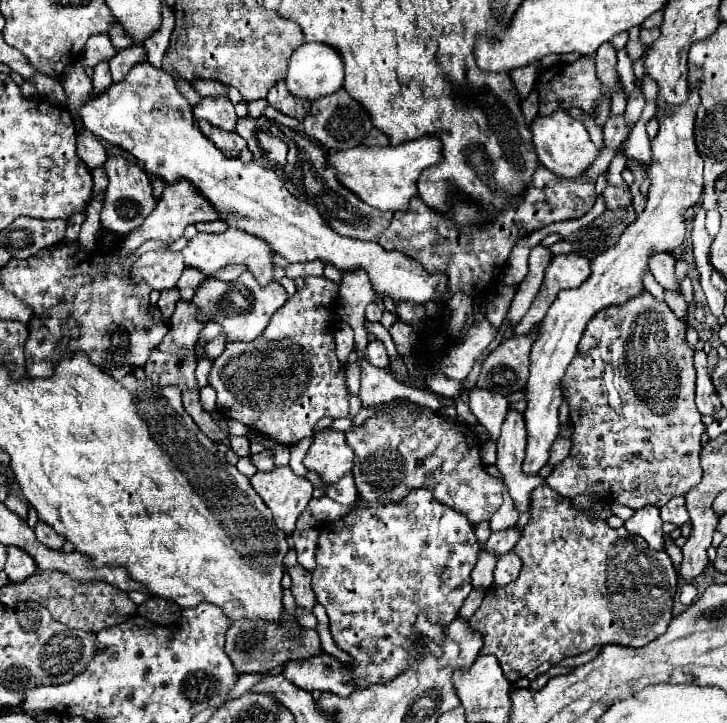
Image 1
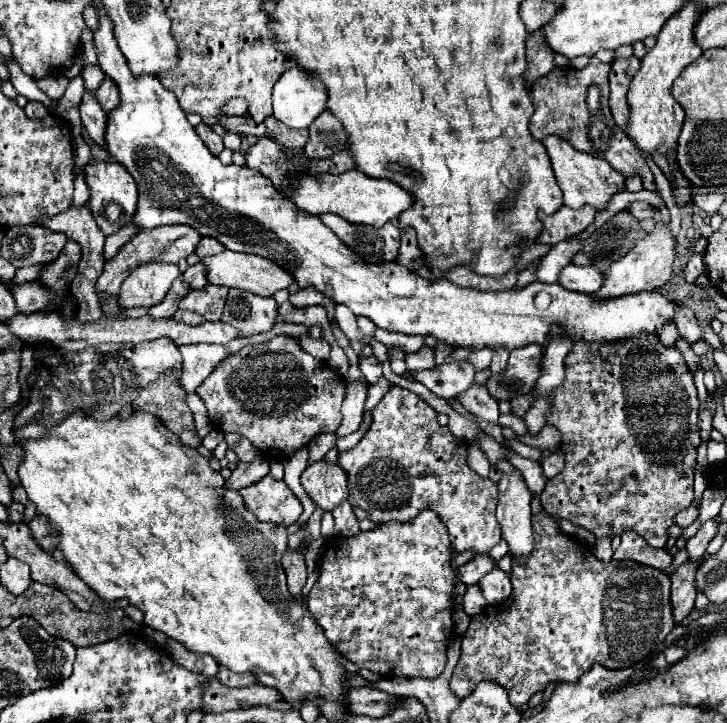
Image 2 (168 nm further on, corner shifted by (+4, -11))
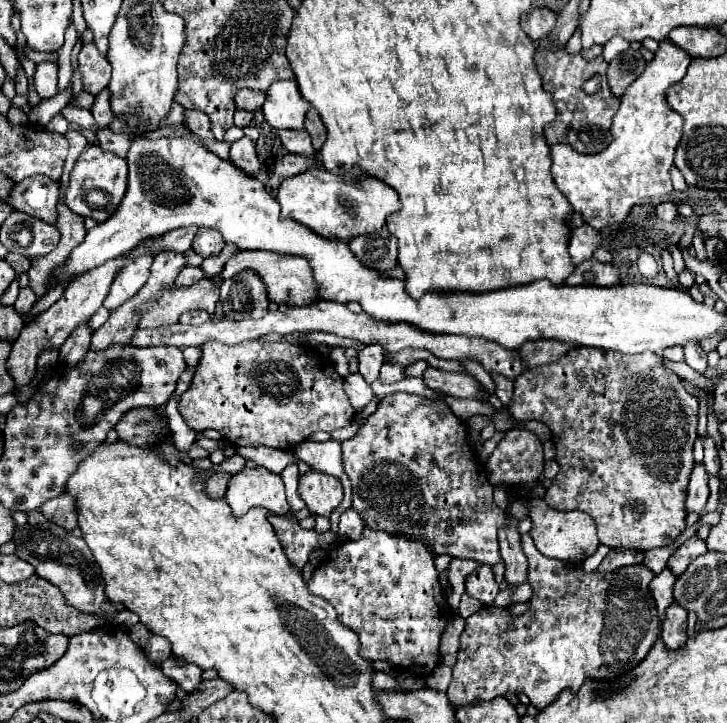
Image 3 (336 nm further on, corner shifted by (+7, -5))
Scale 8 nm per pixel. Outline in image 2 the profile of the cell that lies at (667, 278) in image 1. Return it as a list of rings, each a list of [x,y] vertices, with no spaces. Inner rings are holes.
[[[683,303],[677,305],[677,319],[675,319],[675,325],[677,325],[679,333],[681,333],[689,343],[701,339],[699,321],[695,319],[693,311],[691,311],[687,305],[683,305]]]

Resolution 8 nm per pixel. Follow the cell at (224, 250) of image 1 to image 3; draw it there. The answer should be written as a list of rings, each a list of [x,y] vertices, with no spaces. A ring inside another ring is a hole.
[[[240,251],[226,263],[226,267],[222,271],[222,277],[230,279],[244,269],[254,269],[262,277],[262,281],[266,283],[266,289],[268,289],[268,297],[276,305],[302,307],[302,305],[310,305],[314,301],[320,301],[318,283],[314,279],[310,263],[304,257],[280,255],[280,253],[270,253],[270,251]]]

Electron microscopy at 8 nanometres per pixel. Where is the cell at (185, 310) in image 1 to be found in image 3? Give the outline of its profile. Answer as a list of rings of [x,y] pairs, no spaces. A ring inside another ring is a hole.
[[[186,311],[180,321],[186,323],[186,325],[200,325],[200,323],[206,323],[210,319],[210,315],[206,311]]]

